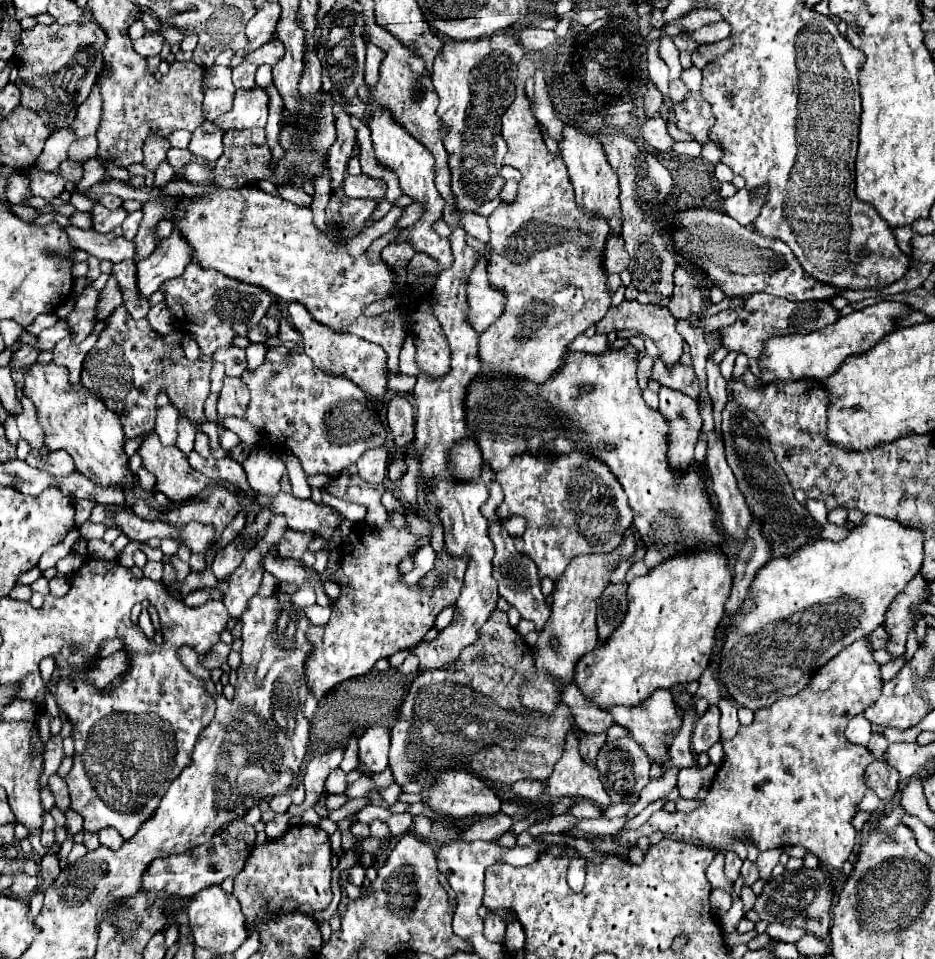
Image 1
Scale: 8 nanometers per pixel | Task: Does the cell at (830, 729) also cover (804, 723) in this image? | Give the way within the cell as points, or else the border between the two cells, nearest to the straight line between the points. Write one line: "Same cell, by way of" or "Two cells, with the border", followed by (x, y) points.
Same cell, by way of (817, 723)

